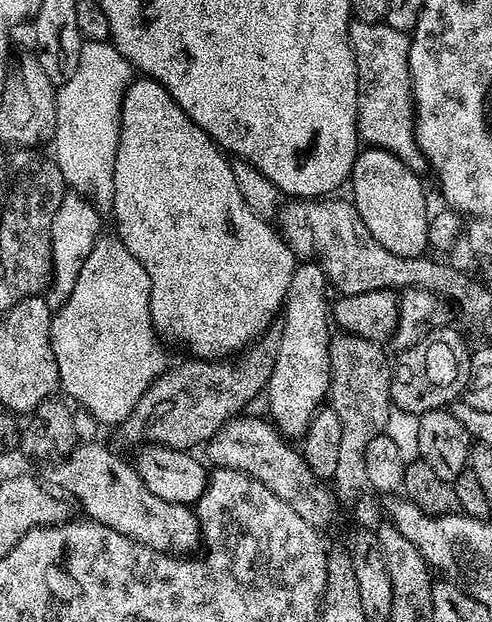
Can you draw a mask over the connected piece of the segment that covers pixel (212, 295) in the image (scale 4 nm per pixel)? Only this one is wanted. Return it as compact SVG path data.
M147 77L133 78L131 85L126 89L124 100L122 101L122 113L120 114L120 140L118 141L118 153L114 161L114 201L110 208L111 214L116 214L115 234L120 236L120 240L138 257L138 261L150 273L150 313L152 314L152 324L156 327L156 334L161 340L169 344L177 343L180 347L185 347L189 356L197 359L209 361L220 361L231 351L243 352L244 348L257 342L260 336L273 326L272 319L281 314L284 301L287 297L287 290L290 288L291 275L295 273L298 266L297 256L293 255L288 248L283 235L269 220L259 219L246 205L242 193L238 189L238 181L232 172L232 163L229 156L216 146L216 142L188 116L170 97L167 89Z

